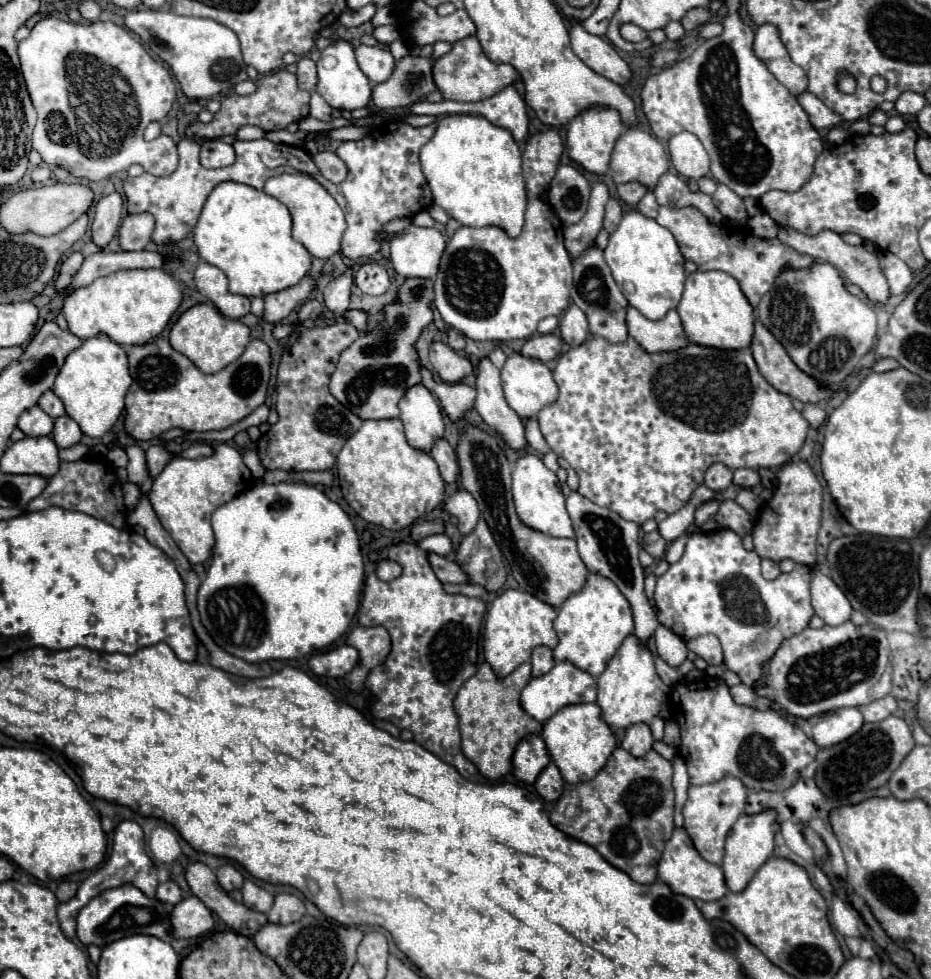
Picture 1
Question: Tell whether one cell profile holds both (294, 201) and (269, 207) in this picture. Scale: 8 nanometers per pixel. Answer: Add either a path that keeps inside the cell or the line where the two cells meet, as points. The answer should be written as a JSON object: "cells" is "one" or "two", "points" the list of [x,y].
{"cells":"two","points":[[263,191],[282,202],[290,210],[293,220],[292,236],[300,244],[303,244],[313,257]]}

